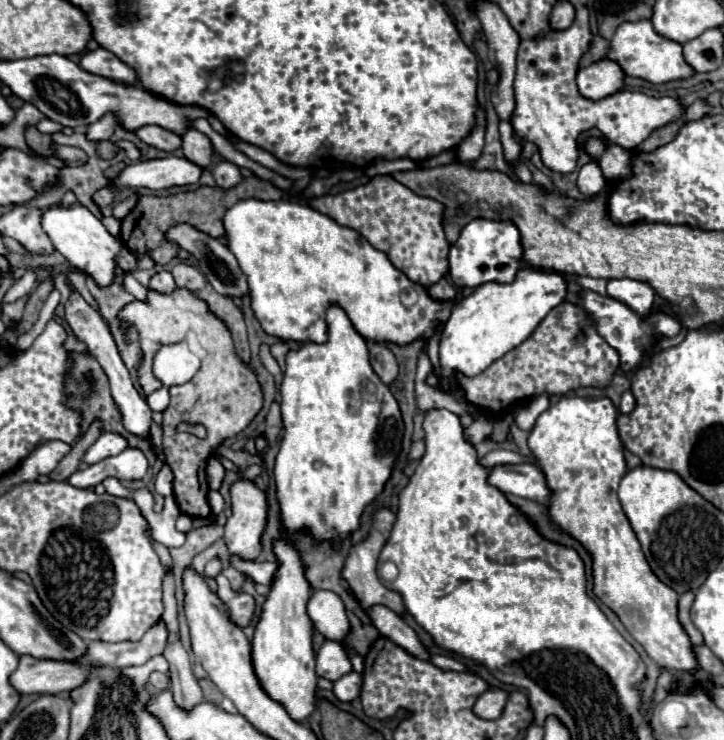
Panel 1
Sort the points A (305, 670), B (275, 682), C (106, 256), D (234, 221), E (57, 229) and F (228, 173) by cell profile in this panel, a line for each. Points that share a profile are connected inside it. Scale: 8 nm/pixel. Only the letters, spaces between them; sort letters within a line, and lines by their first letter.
A B
C E
D
F

